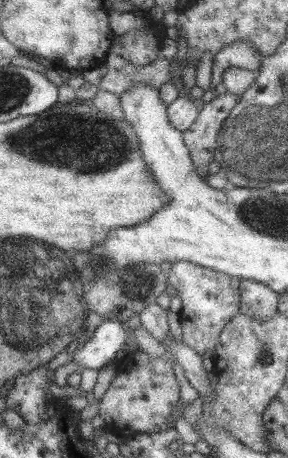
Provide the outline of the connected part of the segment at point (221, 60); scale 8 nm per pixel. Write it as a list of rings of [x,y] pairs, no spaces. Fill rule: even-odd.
[[[237,40],[227,46],[223,46],[219,52],[212,57],[212,73],[210,83],[213,86],[219,84],[223,70],[227,68],[243,68],[248,71],[258,70],[261,64],[261,55],[255,46],[247,40]]]

